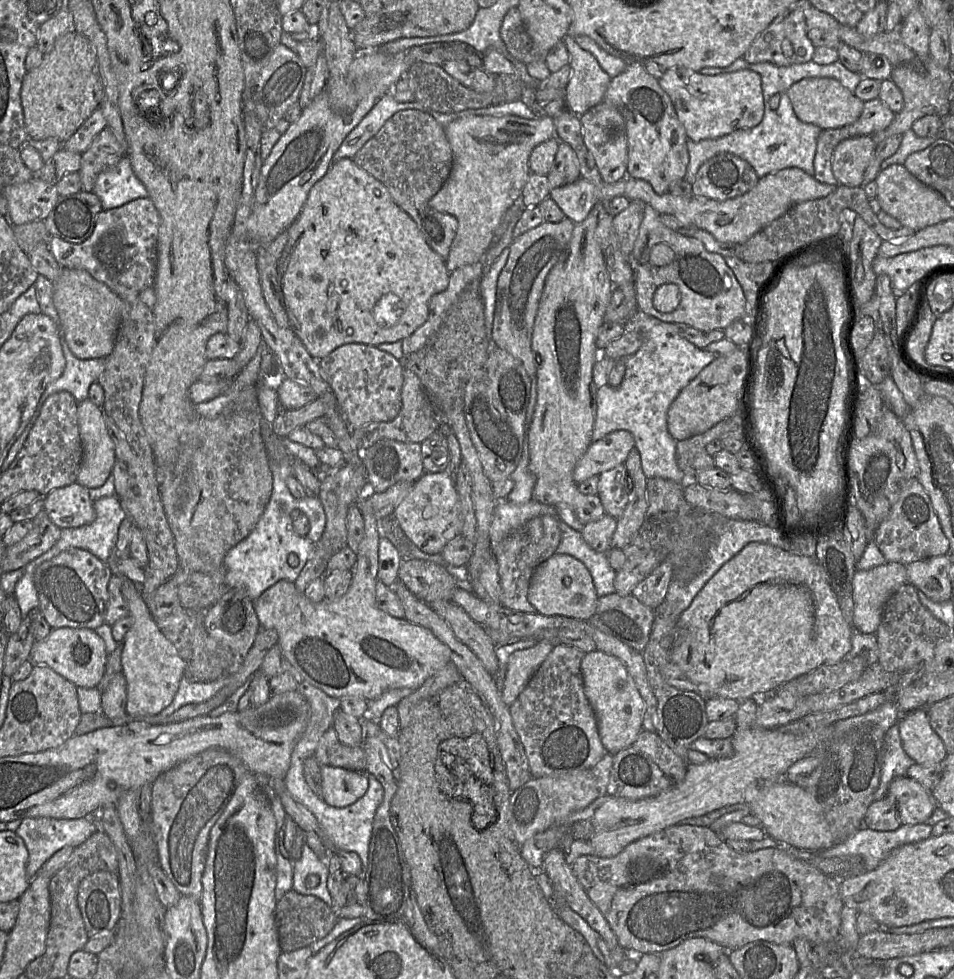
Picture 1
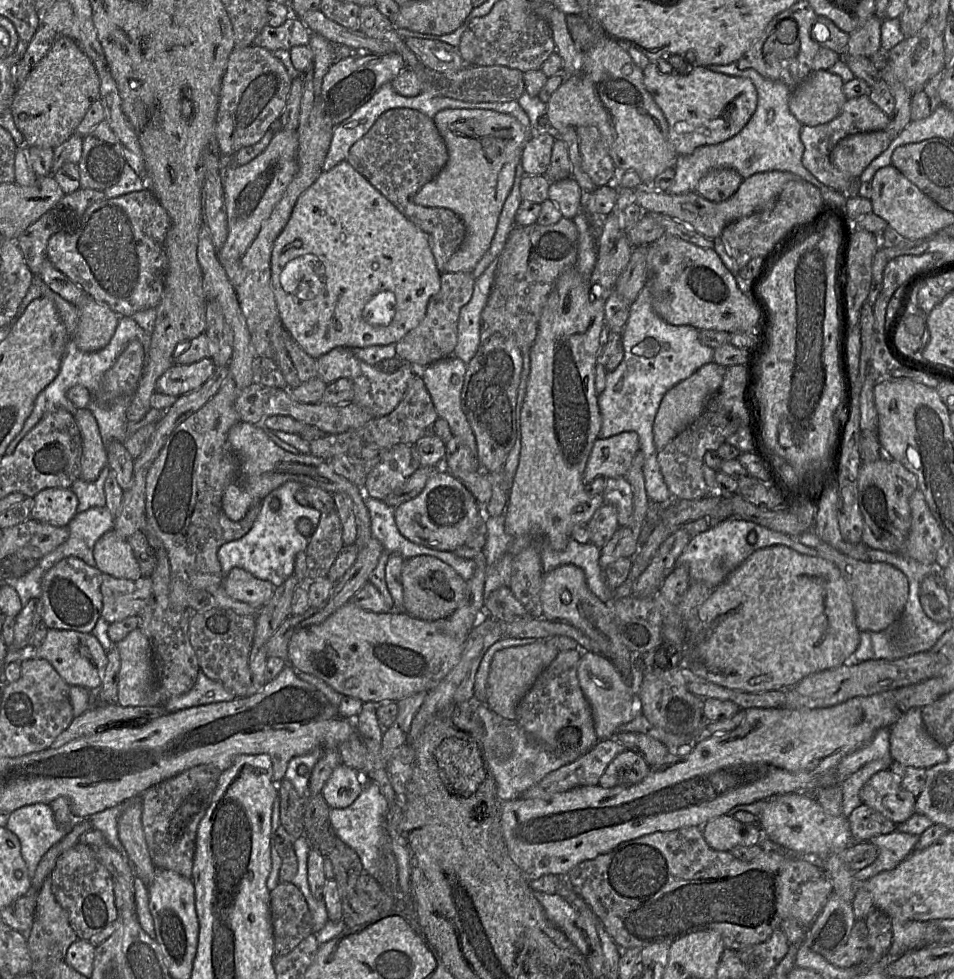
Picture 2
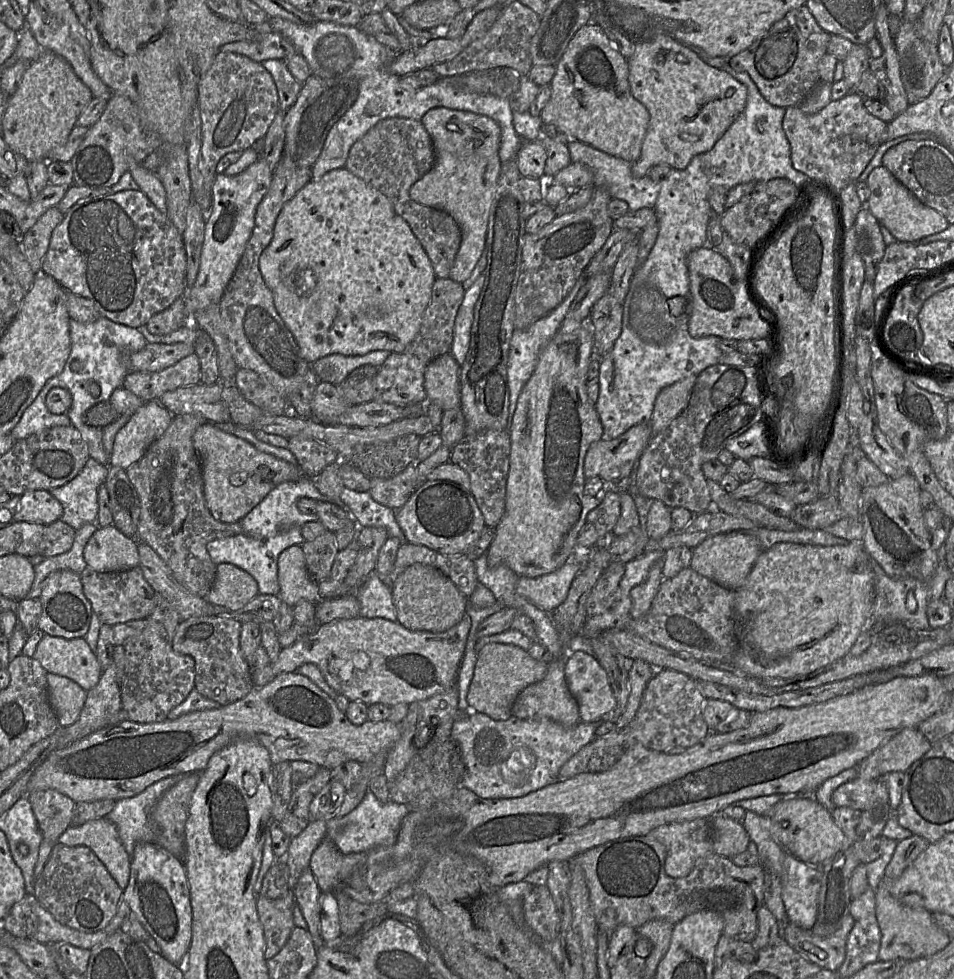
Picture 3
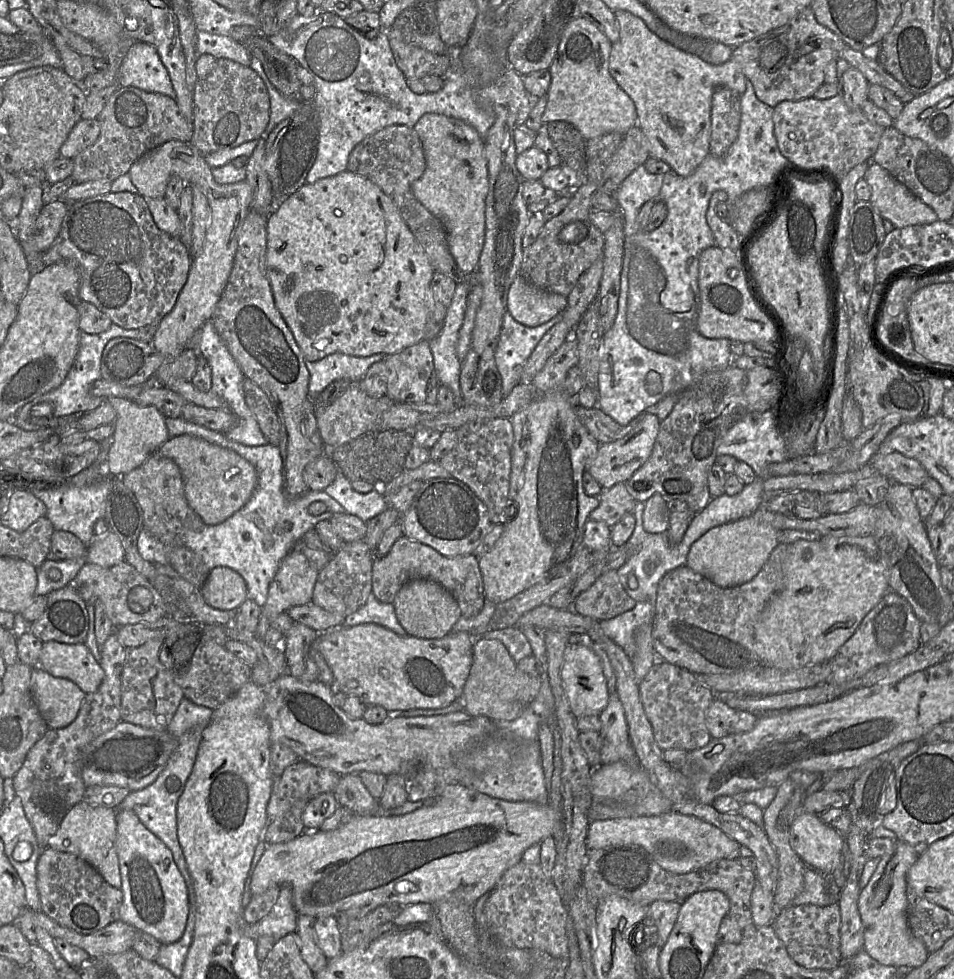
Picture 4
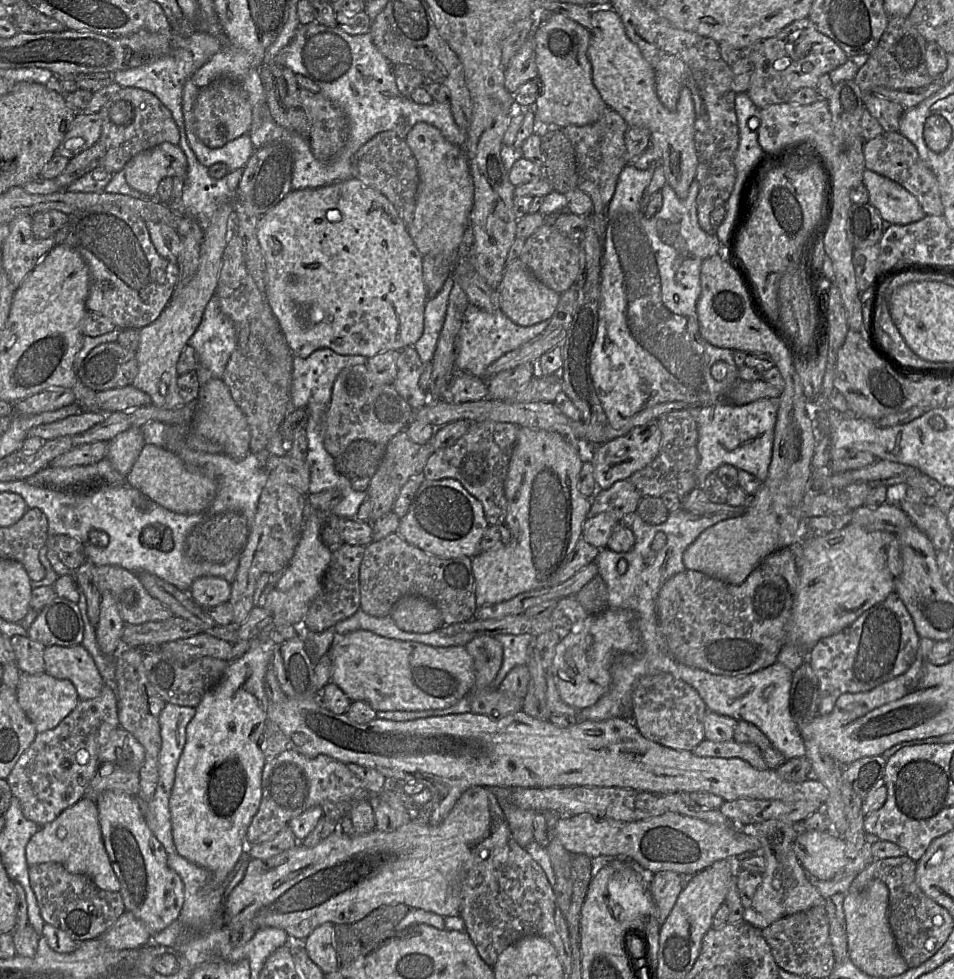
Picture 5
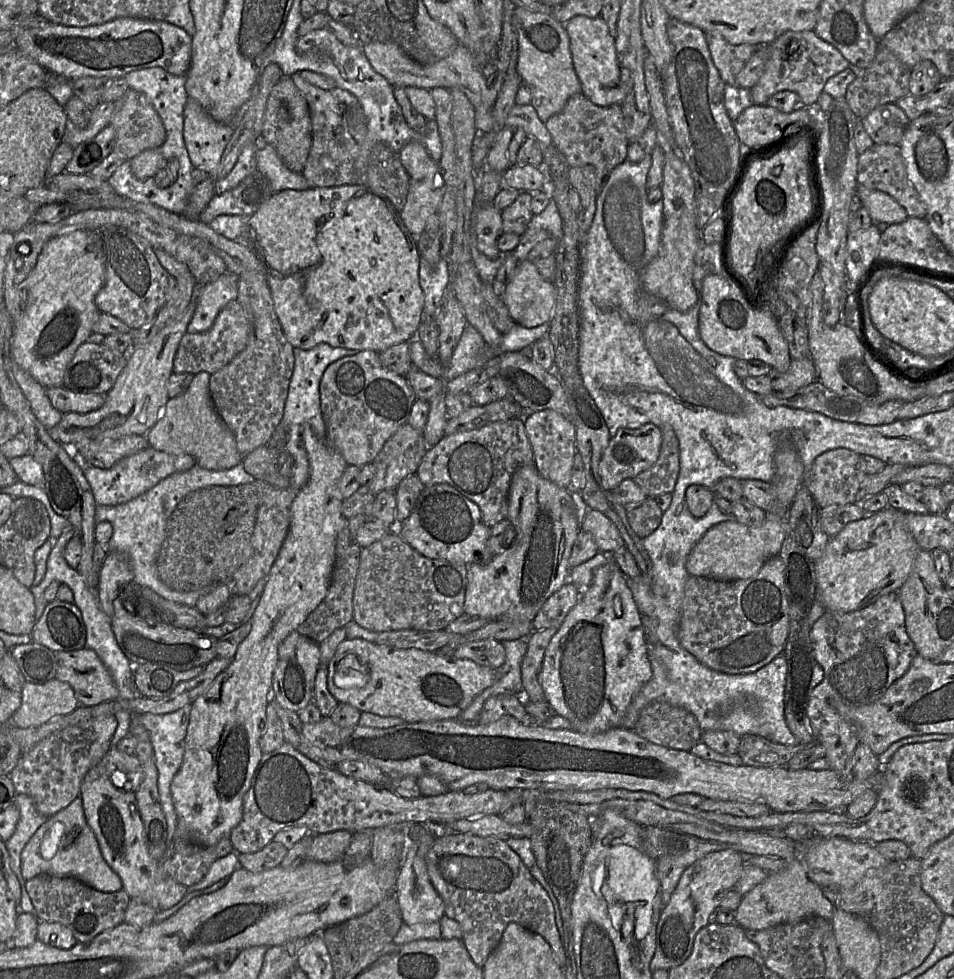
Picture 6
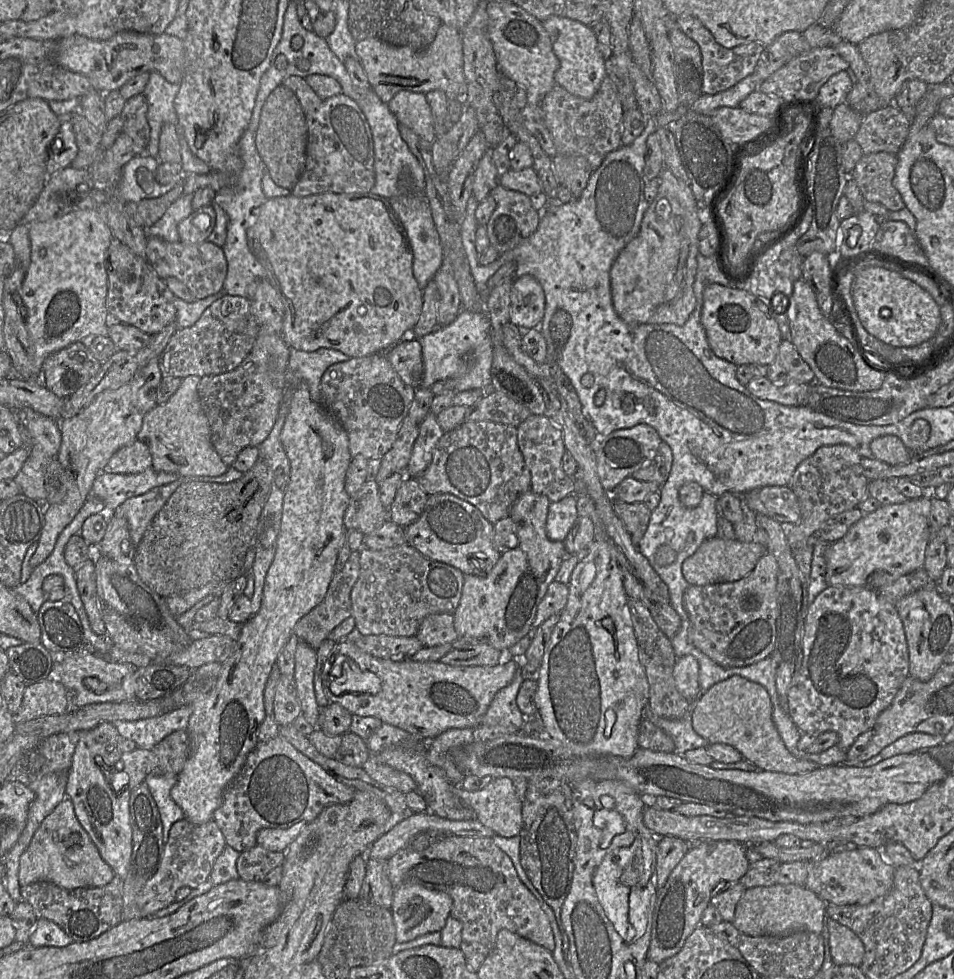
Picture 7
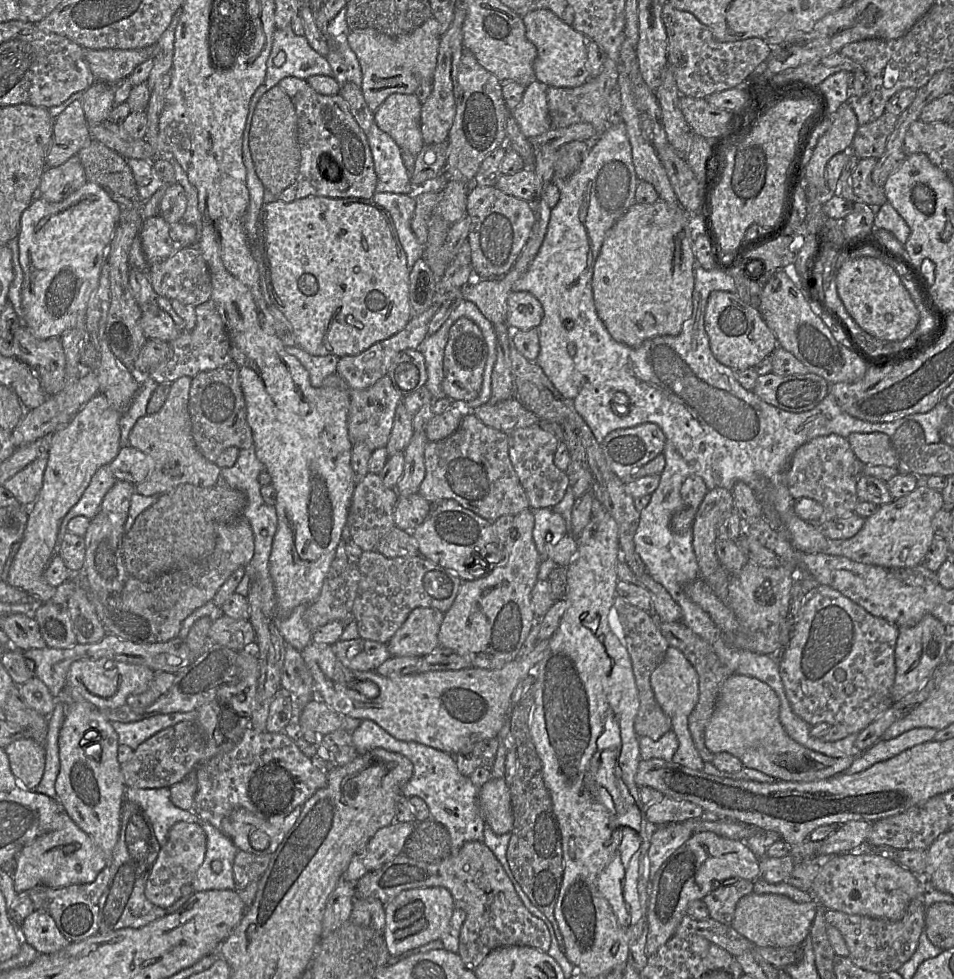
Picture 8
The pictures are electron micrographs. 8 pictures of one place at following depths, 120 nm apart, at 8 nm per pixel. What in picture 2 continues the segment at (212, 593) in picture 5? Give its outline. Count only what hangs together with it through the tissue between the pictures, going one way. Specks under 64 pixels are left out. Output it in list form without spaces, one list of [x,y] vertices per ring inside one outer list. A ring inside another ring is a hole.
[[[242,568],[231,569],[221,586],[232,599],[256,608],[267,604],[275,591],[271,582],[260,580]]]

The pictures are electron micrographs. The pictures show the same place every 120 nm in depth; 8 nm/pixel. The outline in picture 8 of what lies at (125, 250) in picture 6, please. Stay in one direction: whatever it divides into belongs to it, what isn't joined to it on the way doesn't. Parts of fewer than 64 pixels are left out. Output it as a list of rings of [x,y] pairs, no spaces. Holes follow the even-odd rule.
[[[155,303],[141,310],[140,325],[146,338],[170,343],[180,334],[171,316]]]

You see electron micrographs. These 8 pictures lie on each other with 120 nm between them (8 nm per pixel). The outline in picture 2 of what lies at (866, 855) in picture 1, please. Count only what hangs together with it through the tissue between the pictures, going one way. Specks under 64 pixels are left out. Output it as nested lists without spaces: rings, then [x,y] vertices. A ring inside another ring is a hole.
[[[900,832],[879,834],[868,841],[877,846],[879,854],[875,861],[854,873],[858,883],[863,883],[880,872],[895,868],[915,849],[919,836]]]

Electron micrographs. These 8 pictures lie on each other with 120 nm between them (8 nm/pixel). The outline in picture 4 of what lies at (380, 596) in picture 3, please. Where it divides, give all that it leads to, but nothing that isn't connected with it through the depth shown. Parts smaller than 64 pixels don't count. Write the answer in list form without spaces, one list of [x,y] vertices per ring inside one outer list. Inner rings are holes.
[[[372,593],[369,594],[364,605],[345,617],[343,626],[364,623],[374,623],[383,626],[400,636],[408,635],[398,622],[392,603],[380,602]]]

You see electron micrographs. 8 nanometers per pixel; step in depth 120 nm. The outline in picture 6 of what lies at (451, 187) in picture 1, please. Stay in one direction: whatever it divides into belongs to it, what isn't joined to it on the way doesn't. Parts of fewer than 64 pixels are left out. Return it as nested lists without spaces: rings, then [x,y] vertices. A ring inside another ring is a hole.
[[[412,141],[405,145],[400,151],[400,160],[410,180],[405,205],[398,215],[408,232],[417,242],[429,218],[437,213],[441,205],[444,183],[440,174],[438,162],[431,158],[424,145],[420,142]]]

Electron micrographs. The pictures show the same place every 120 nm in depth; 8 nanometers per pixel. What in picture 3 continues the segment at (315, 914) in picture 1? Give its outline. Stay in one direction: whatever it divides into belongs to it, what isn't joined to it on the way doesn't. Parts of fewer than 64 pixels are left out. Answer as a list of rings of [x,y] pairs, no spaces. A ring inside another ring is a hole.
[[[294,890],[278,899],[257,896],[257,913],[263,927],[266,960],[274,957],[288,941],[295,928],[293,909]]]

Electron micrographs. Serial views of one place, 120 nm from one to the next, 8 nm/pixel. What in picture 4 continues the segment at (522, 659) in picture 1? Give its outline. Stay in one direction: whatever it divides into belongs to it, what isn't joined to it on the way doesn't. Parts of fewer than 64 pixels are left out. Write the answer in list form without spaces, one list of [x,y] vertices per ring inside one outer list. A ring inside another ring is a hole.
[[[480,637],[473,643],[473,662],[462,692],[464,710],[494,721],[511,721],[523,713],[538,695],[540,675],[529,675],[517,668],[507,648],[499,640]]]

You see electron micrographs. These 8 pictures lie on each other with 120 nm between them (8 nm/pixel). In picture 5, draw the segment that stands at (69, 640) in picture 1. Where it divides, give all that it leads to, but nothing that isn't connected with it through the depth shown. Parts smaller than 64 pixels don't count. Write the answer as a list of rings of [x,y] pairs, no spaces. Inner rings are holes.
[[[82,644],[48,646],[44,650],[44,663],[48,675],[71,681],[80,700],[97,697],[105,685],[93,658]]]

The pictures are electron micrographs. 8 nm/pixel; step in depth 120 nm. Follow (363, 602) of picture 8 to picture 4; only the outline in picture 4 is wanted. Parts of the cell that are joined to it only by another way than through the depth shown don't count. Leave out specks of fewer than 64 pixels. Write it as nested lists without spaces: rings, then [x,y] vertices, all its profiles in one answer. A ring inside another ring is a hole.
[[[402,535],[385,556],[374,557],[371,593],[380,602],[392,603],[399,589],[413,579],[427,579],[443,586],[457,601],[462,617],[474,617],[483,608],[483,580],[478,557],[473,554],[445,557],[430,546]]]

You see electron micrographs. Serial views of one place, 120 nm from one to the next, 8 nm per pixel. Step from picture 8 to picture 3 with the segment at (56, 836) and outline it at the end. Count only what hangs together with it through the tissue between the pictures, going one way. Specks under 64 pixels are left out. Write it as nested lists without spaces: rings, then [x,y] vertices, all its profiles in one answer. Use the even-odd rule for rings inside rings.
[[[107,818],[88,821],[82,825],[70,825],[59,837],[59,844],[66,846],[87,846],[104,864],[121,889],[125,889],[130,877],[130,856],[127,854],[115,825]]]

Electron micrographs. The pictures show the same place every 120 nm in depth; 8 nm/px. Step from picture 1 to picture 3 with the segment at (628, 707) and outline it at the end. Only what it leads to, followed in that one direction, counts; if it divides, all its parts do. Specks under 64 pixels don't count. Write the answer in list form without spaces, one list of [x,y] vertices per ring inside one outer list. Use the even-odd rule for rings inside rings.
[[[582,651],[565,656],[565,679],[579,706],[580,720],[600,724],[616,706],[608,676],[598,659]]]

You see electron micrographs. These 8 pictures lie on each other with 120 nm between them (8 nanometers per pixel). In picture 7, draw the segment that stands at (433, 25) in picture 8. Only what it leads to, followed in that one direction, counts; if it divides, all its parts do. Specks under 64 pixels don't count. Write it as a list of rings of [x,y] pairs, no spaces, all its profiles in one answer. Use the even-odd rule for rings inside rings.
[[[441,24],[434,41],[423,50],[392,45],[372,37],[356,41],[355,52],[370,87],[384,103],[388,103],[401,90],[423,94],[431,90],[441,90],[449,98],[463,97],[467,92],[463,72],[462,32],[456,27]]]

